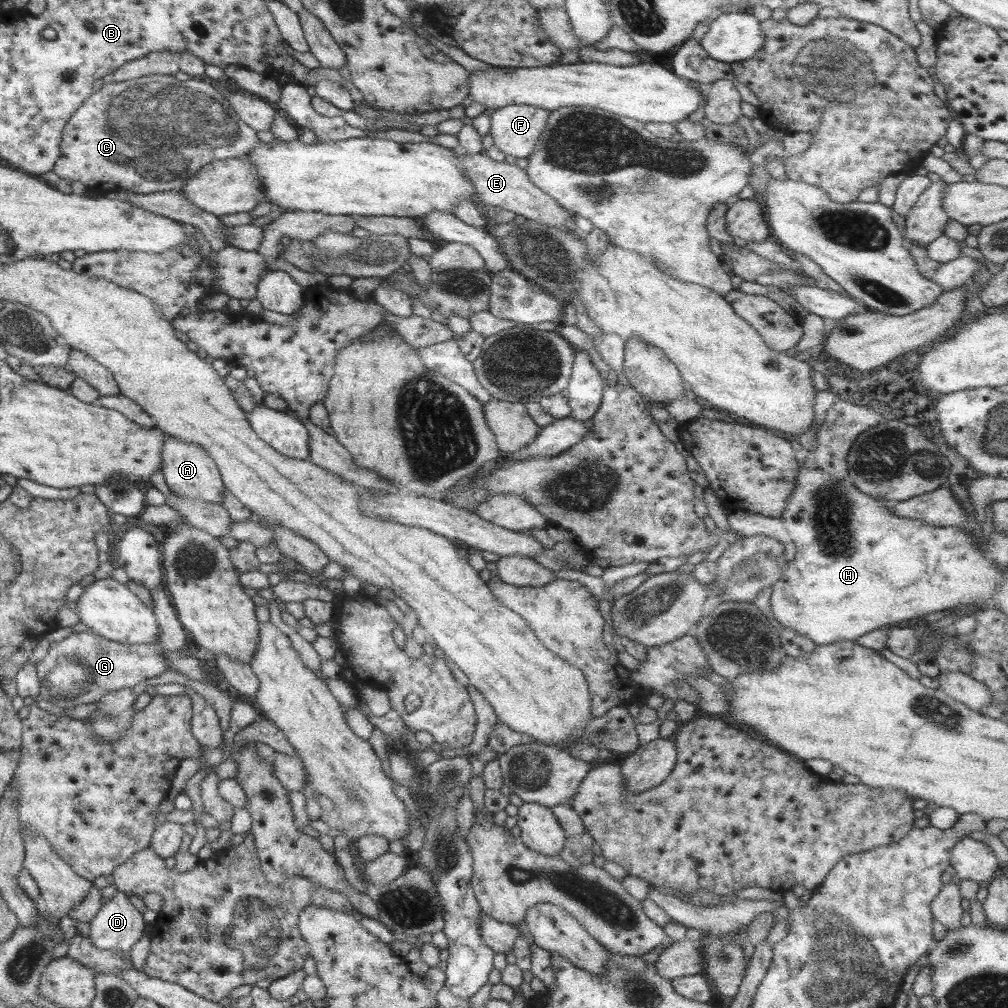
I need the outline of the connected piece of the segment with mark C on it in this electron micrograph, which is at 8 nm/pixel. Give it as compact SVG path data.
M148 75L122 82L113 80L93 92L74 111L63 129L61 155L52 172L70 182L78 180L86 188L100 188L104 192L168 192L182 188L204 164L244 157L262 143L257 132L240 120L229 100L214 86L200 80L178 81L174 76Z

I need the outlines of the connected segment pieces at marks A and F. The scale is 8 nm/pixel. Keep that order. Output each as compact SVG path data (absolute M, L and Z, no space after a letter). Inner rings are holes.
M165 433L162 451L162 469L170 491L178 497L199 499L200 501L222 504L224 483L221 480L217 465L212 457L197 444L184 442L175 436Z
M506 105L490 114L494 146L505 155L529 158L546 127L550 111L532 105Z

